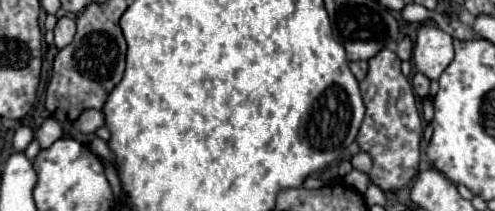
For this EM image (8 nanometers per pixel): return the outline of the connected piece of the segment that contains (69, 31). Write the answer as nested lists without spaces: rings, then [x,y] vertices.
[[[63,16],[61,20],[57,20],[55,26],[55,46],[61,50],[65,48],[75,36],[75,20],[69,16]]]

